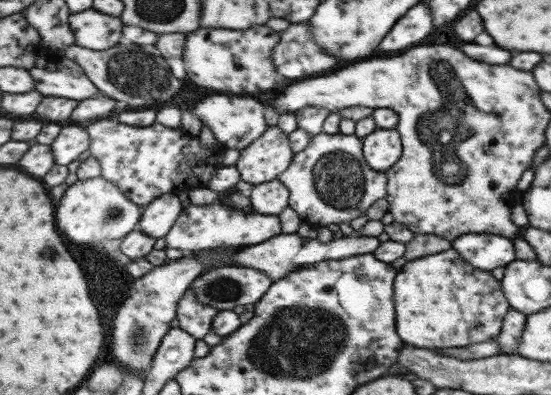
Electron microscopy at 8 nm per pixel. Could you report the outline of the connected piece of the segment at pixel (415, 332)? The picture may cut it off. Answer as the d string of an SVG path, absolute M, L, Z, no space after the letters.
M452 248L440 254L406 262L394 278L392 302L396 312L396 334L402 338L402 342L412 344L416 348L466 346L474 342L495 340L501 329L504 315L511 309L500 290L500 281L494 279L489 271L470 268L467 262L458 258L458 254Z

